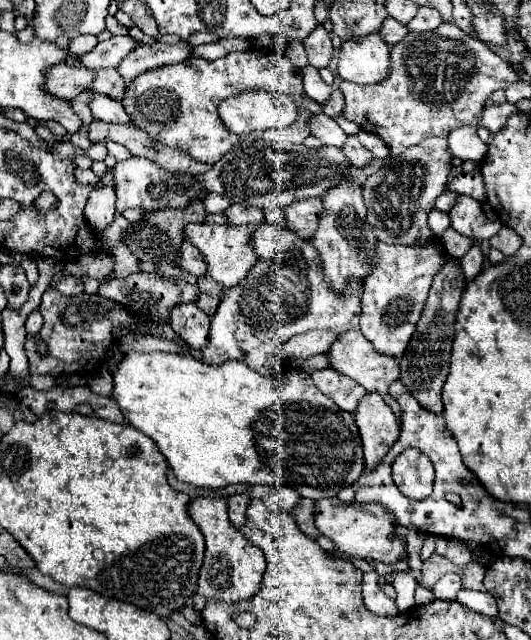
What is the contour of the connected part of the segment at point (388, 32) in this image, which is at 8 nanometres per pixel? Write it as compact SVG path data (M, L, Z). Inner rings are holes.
M386 17L378 33L380 33L380 37L382 37L382 41L384 41L386 45L394 45L394 43L398 43L402 37L406 37L408 29L406 29L406 25L394 21L392 17Z

